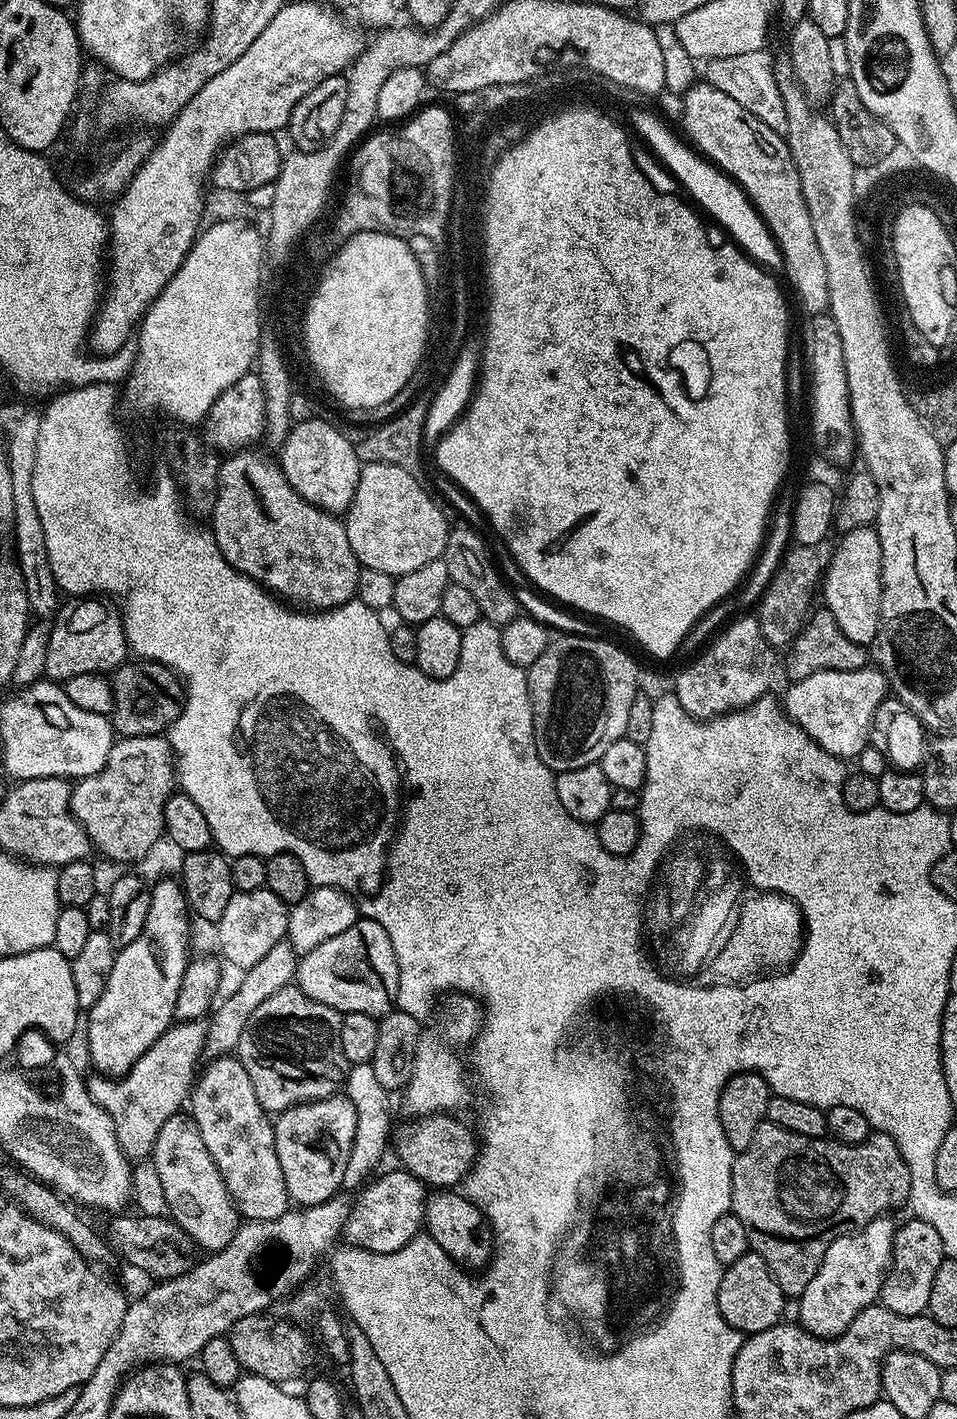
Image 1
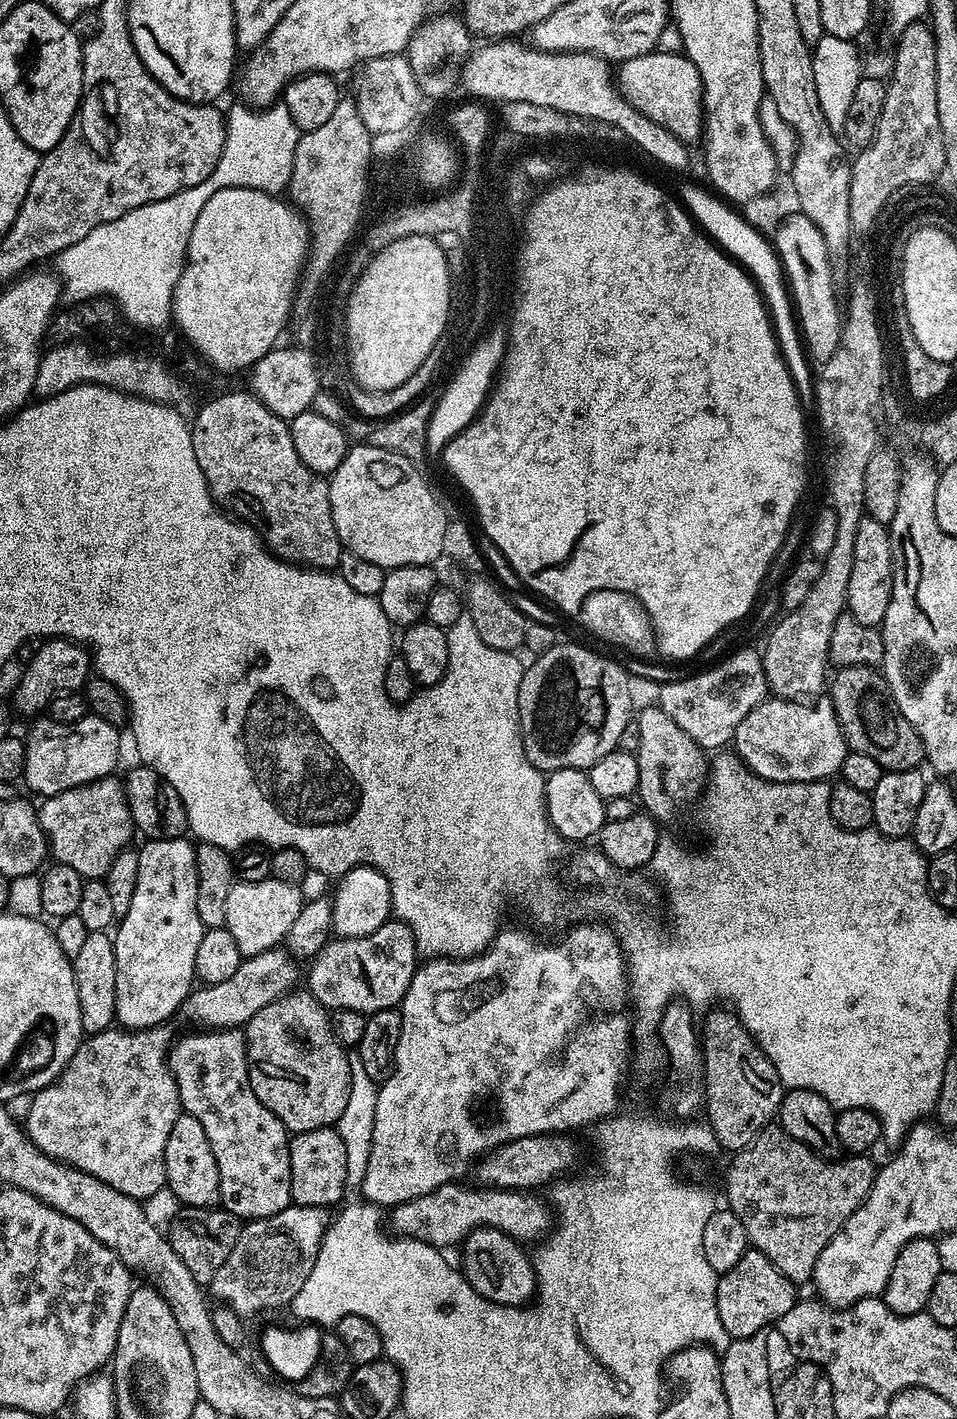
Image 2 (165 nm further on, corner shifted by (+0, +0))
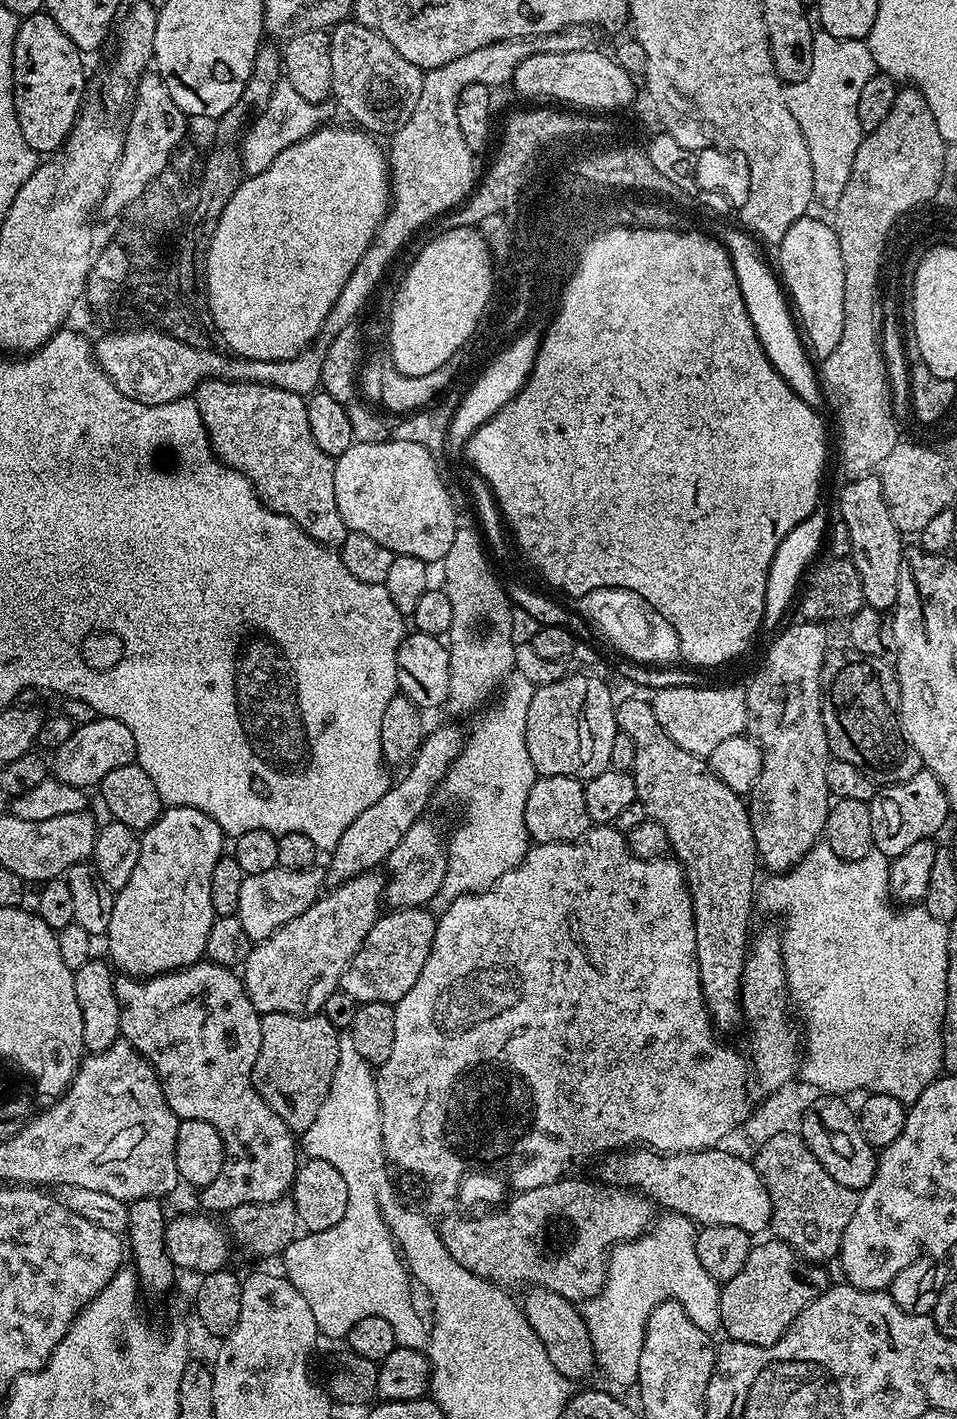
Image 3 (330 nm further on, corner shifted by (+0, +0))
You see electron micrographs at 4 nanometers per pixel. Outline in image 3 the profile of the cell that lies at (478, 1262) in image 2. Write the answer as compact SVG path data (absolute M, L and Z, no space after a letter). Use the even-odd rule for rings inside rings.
M539 1286L533 1287L522 1299L522 1311L530 1322L534 1334L544 1344L546 1354L550 1362L554 1362L554 1368L571 1380L578 1380L590 1368L594 1362L592 1339L586 1330L581 1309L573 1301L565 1296L559 1296L557 1292L548 1292Z

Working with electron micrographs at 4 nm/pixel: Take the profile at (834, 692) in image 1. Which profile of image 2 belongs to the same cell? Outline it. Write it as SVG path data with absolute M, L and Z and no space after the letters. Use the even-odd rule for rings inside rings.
M765 698L738 722L734 737L736 755L755 776L783 784L835 777L849 750L840 731L840 719L828 698L815 702Z

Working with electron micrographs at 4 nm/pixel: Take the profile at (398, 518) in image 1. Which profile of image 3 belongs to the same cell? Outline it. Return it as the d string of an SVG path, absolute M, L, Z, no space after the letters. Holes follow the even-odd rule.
M395 438L369 444L354 442L346 454L335 457L335 462L334 502L338 504L338 514L342 514L342 522L349 532L364 534L398 556L413 556L425 562L443 561L454 542L458 508L447 492L445 477L436 468L431 451L426 450L426 446Z

